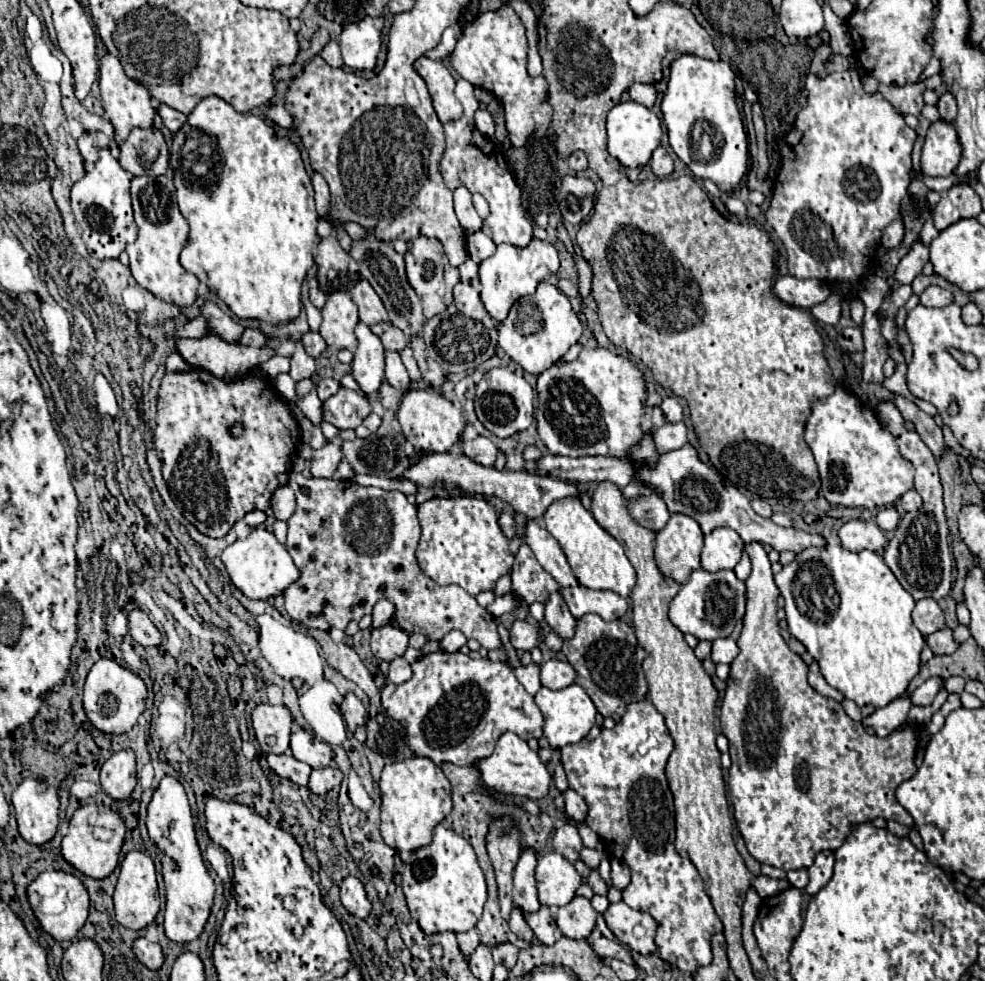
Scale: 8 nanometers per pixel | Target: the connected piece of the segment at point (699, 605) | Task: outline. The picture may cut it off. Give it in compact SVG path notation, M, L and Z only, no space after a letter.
M695 569L691 571L687 583L683 583L679 593L671 599L669 619L681 633L691 633L699 641L715 641L731 637L735 623L745 617L745 605L745 583L739 581L733 571L709 573L705 569Z

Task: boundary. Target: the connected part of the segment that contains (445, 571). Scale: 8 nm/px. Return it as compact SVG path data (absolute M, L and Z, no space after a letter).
M475 495L433 497L417 505L417 515L421 521L417 561L421 571L437 585L455 583L475 597L481 591L491 591L497 579L511 571L515 555L509 551L509 539L499 525L499 515L491 501Z

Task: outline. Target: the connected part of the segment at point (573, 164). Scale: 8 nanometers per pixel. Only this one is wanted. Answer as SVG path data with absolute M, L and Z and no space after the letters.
M575 151L569 159L567 159L567 163L569 163L569 167L573 169L573 171L583 171L583 169L587 169L587 157L585 157L585 153L583 151Z

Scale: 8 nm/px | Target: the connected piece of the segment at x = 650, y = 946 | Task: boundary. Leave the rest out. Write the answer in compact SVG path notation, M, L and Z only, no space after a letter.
M611 903L609 909L603 913L607 927L613 931L613 935L629 945L631 949L639 953L655 953L657 945L653 941L655 937L655 921L645 911L635 911L627 903Z

